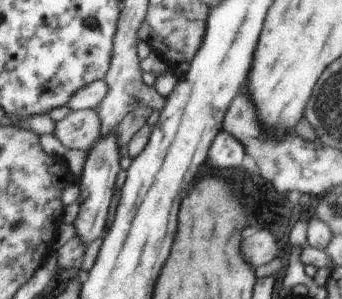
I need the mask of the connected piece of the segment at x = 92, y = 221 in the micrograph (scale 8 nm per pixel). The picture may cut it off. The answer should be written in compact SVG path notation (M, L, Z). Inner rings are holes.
M108 132L102 136L102 140L92 148L88 150L90 156L88 156L88 162L84 166L84 174L80 176L80 212L78 212L78 218L74 220L76 228L78 228L78 236L84 238L86 246L90 242L94 242L98 236L102 236L102 230L104 230L104 224L106 224L106 214L108 214L108 204L110 204L110 198L114 194L114 186L116 186L116 174L120 170L118 162L118 140L116 140L116 134L114 132Z

